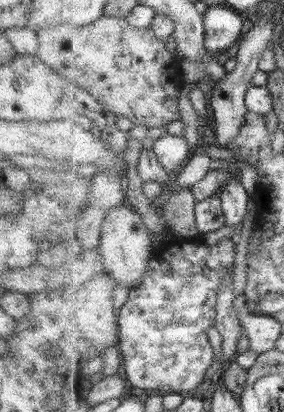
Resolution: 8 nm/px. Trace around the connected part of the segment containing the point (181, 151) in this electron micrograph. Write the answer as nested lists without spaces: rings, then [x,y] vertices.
[[[167,133],[155,141],[152,149],[156,152],[160,163],[168,170],[168,173],[177,172],[186,164],[191,157],[191,147],[185,136],[176,136]]]

